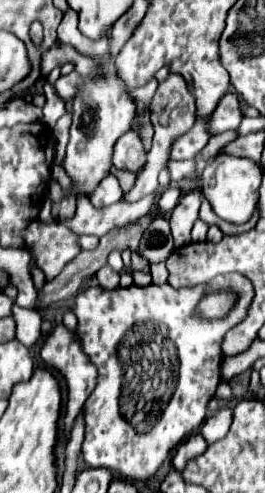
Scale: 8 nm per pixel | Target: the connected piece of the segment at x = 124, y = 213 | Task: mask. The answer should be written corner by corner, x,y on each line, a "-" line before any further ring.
159,191
143,197
135,205
123,205
115,203
103,209
95,209
91,201
83,195
77,197
77,211
71,219
63,219
63,225
71,229
75,235
97,235
103,237
117,225
123,225
127,221
135,221
141,215
147,215
155,209
155,203
159,199

